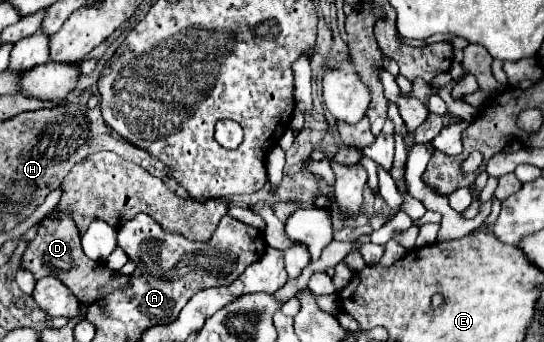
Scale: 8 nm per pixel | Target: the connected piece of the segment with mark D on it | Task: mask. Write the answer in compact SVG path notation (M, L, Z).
M70 212L58 214L58 218L46 216L38 224L38 234L28 244L22 256L22 266L30 270L36 276L36 280L42 276L60 278L84 306L94 304L100 296L106 296L114 290L126 290L130 286L130 274L120 274L116 270L106 268L104 262L94 262L86 258L86 254L80 248L80 234L74 218L70 218Z

